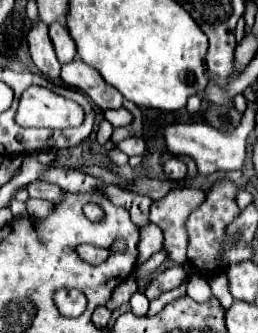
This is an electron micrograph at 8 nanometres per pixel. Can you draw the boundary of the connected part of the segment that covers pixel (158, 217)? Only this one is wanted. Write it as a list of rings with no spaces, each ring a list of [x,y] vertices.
[[[182,187],[182,189],[172,189],[164,199],[158,199],[150,207],[150,221],[156,223],[164,231],[164,245],[170,251],[170,259],[176,263],[186,261],[186,247],[188,247],[188,237],[184,231],[184,221],[192,213],[192,209],[198,209],[198,205],[204,201],[206,191],[196,189],[196,187]]]

